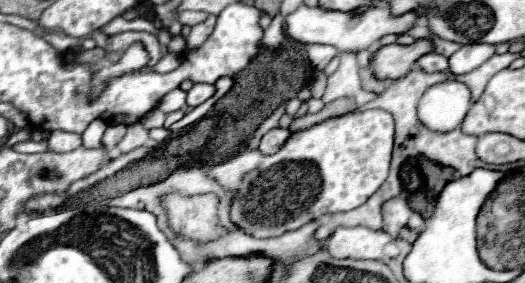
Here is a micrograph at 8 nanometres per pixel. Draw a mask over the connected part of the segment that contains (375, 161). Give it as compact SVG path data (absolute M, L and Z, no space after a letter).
M365 110L365 112L351 112L351 114L345 114L345 116L337 116L337 118L331 118L331 120L325 120L321 124L315 124L307 130L301 130L301 132L295 132L291 134L291 138L283 144L283 148L273 154L273 156L265 156L259 164L259 168L255 168L253 172L249 172L245 178L243 178L243 184L239 186L237 194L235 194L235 206L233 206L233 212L231 212L231 220L243 228L245 232L257 236L257 238L269 238L269 236L281 236L289 230L297 230L301 226L305 226L307 222L311 220L317 220L319 216L323 214L333 214L333 212L345 212L345 210L351 210L351 208L357 208L359 204L363 204L387 178L387 172L389 172L389 162L391 162L391 150L393 150L393 116L389 112L383 112L383 110Z

